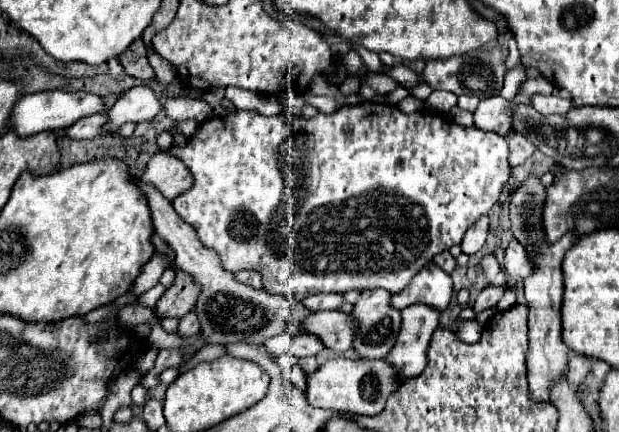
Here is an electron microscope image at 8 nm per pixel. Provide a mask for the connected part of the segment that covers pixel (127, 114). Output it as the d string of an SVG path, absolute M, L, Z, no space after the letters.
M136 86L118 96L116 104L108 110L110 128L114 132L126 122L148 122L162 110L162 102L150 86Z

